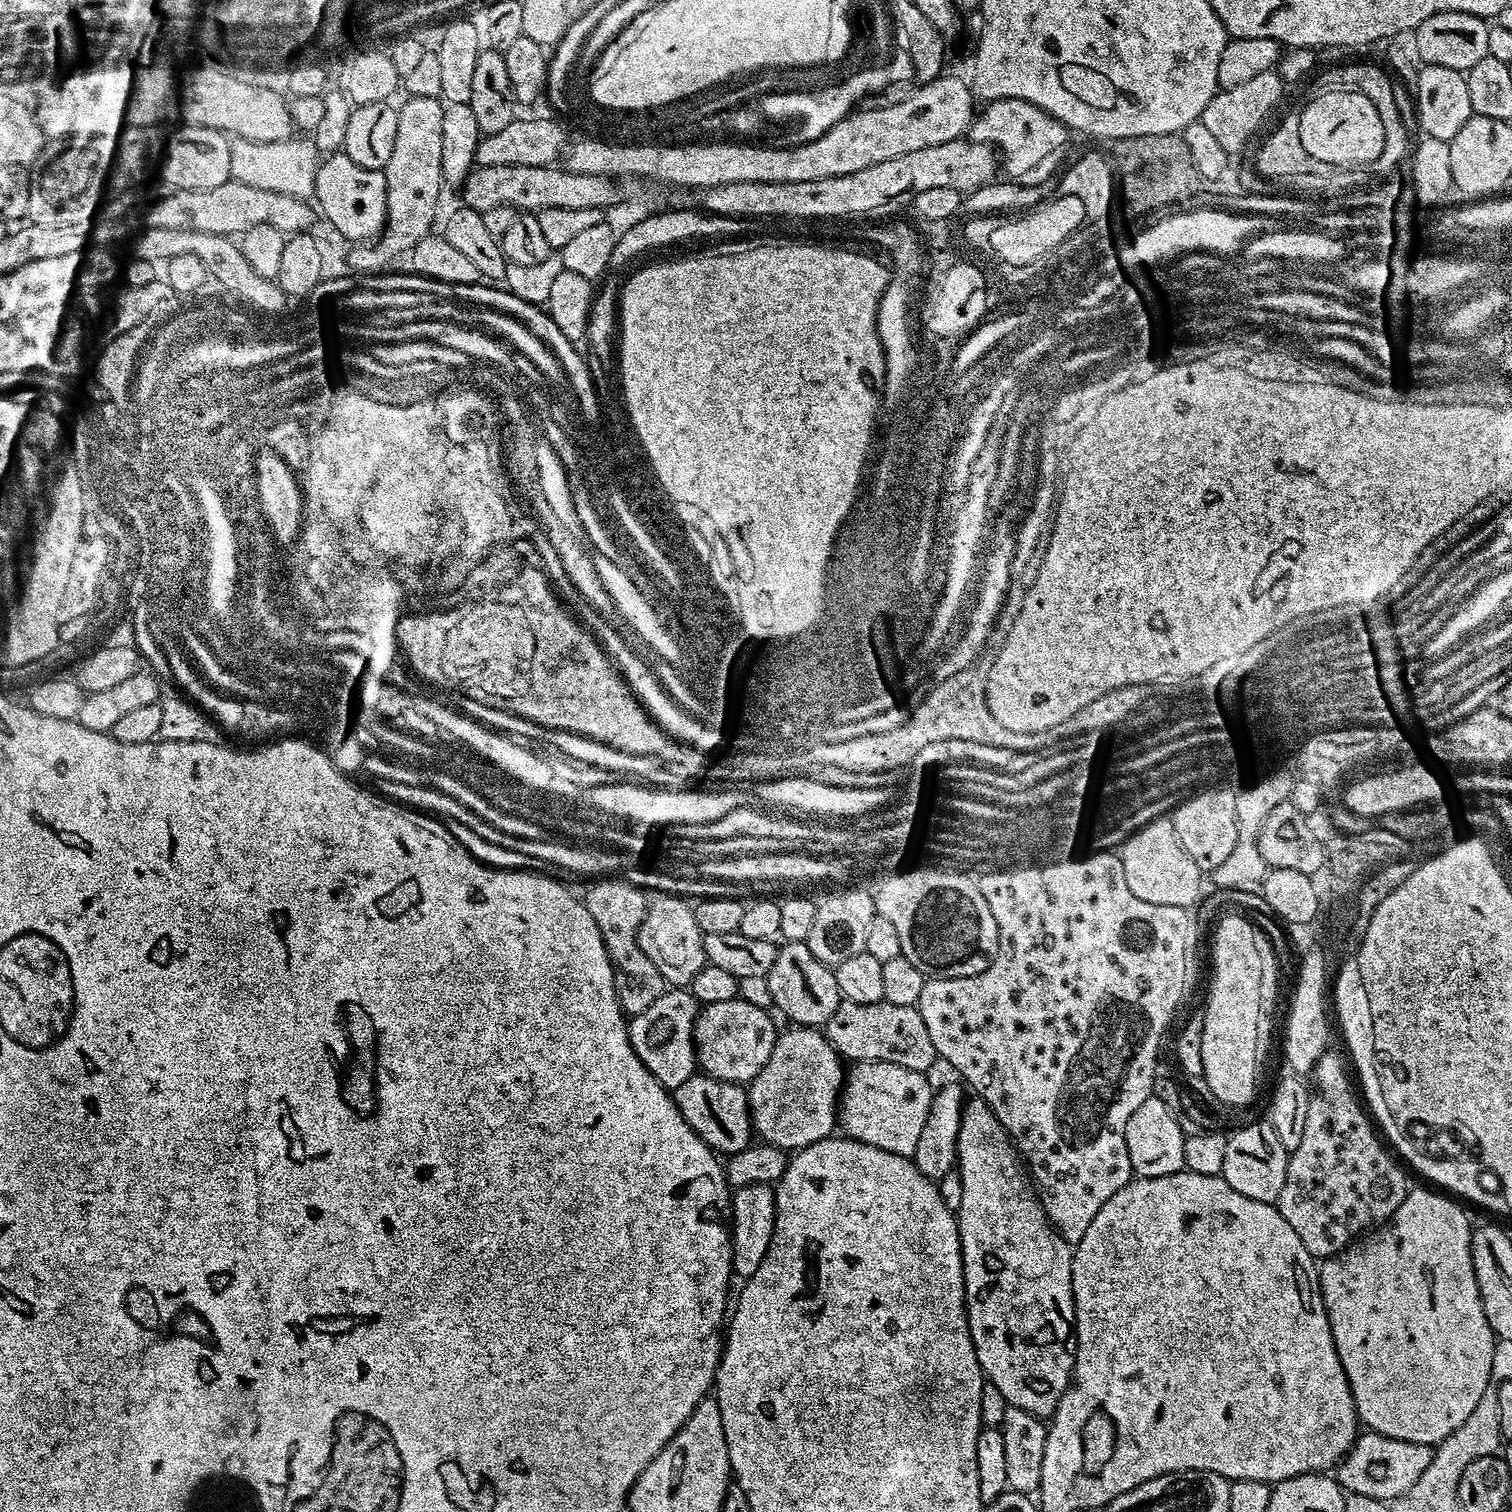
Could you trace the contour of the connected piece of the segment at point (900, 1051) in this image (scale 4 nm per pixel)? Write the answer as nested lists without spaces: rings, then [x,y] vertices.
[[[841,999],[838,1010],[822,1025],[822,1031],[837,1054],[848,1062],[894,1062],[894,1066],[928,1074],[932,1063],[938,1060],[934,1041],[926,1031],[926,1022],[917,1006],[894,1006],[885,1000],[850,1002]]]

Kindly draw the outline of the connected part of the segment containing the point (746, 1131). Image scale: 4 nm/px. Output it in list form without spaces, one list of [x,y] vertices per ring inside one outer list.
[[[697,1074],[686,1078],[686,1082],[682,1082],[682,1086],[675,1088],[674,1099],[682,1118],[686,1118],[690,1130],[694,1130],[694,1134],[698,1134],[702,1138],[702,1142],[706,1142],[708,1147],[717,1153],[731,1154],[733,1152],[741,1152],[746,1150],[749,1144],[753,1143],[752,1108],[748,1104],[748,1093],[741,1085],[731,1084],[713,1076]]]

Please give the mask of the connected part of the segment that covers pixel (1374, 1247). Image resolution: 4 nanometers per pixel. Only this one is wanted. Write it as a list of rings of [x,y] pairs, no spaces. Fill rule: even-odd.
[[[1413,1187],[1409,1191],[1408,1197],[1402,1202],[1402,1206],[1398,1206],[1398,1210],[1394,1210],[1394,1214],[1383,1226],[1369,1231],[1363,1238],[1349,1244],[1342,1254],[1325,1259],[1319,1265],[1319,1270],[1320,1289],[1326,1306],[1326,1314],[1332,1326],[1336,1352],[1339,1354],[1348,1379],[1348,1388],[1356,1403],[1359,1423],[1365,1429],[1376,1432],[1380,1436],[1398,1438],[1402,1442],[1418,1442],[1435,1446],[1441,1444],[1450,1434],[1454,1434],[1454,1430],[1458,1430],[1458,1426],[1462,1426],[1462,1422],[1466,1422],[1466,1418],[1470,1418],[1474,1406],[1478,1406],[1478,1398],[1482,1398],[1484,1391],[1490,1387],[1492,1359],[1497,1337],[1486,1318],[1486,1310],[1480,1297],[1480,1287],[1476,1281],[1476,1271],[1472,1265],[1474,1224],[1468,1221],[1467,1214],[1455,1204],[1457,1201],[1451,1195],[1440,1190],[1433,1190],[1431,1187],[1428,1188]]]

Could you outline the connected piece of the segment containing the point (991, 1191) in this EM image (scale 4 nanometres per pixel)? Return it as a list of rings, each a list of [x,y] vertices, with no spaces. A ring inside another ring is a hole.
[[[972,1098],[965,1103],[956,1154],[958,1171],[962,1178],[962,1206],[958,1213],[958,1223],[960,1225],[960,1252],[964,1255],[964,1303],[968,1306],[968,1324],[978,1354],[978,1362],[982,1366],[987,1383],[998,1386],[998,1390],[1002,1390],[1002,1398],[1006,1398],[1006,1402],[1011,1407],[1021,1408],[1041,1418],[1051,1417],[1060,1405],[1064,1391],[1070,1387],[1076,1366],[1076,1334],[1074,1331],[1076,1310],[1074,1308],[1074,1294],[1072,1293],[1073,1245],[1066,1243],[1061,1238],[1052,1221],[1048,1219],[1044,1208],[1040,1205],[1040,1197],[1030,1179],[1030,1172],[1025,1161],[1016,1145],[1013,1144],[1012,1137],[1008,1135],[1002,1122],[998,1122],[994,1110],[990,1110],[990,1106],[985,1100]]]

